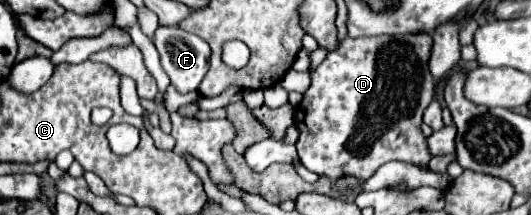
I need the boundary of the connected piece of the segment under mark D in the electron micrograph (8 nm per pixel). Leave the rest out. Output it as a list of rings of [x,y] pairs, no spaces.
[[[414,35],[346,37],[336,49],[336,55],[328,55],[320,67],[316,67],[316,73],[312,73],[312,85],[296,107],[296,127],[300,131],[296,147],[300,163],[330,181],[338,181],[346,175],[368,179],[380,165],[392,159],[412,165],[426,165],[430,161],[430,153],[426,153],[426,141],[420,125],[424,109],[434,99],[434,79],[426,69],[430,45],[432,37]]]

